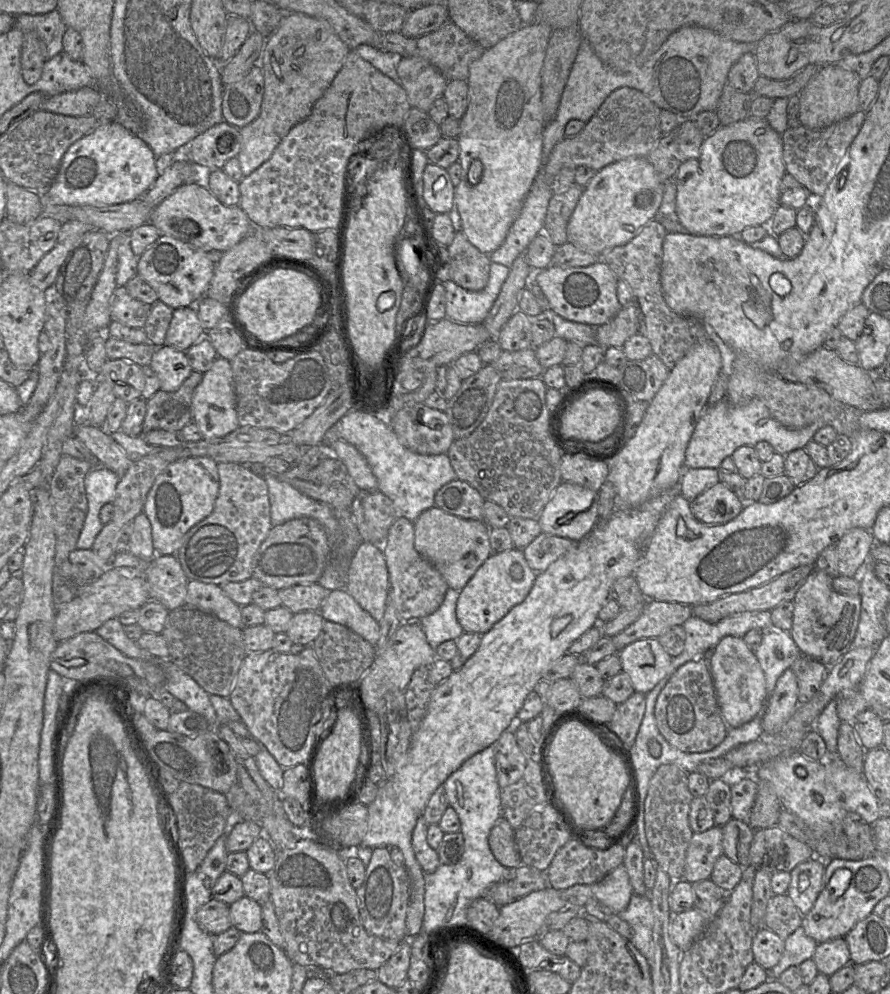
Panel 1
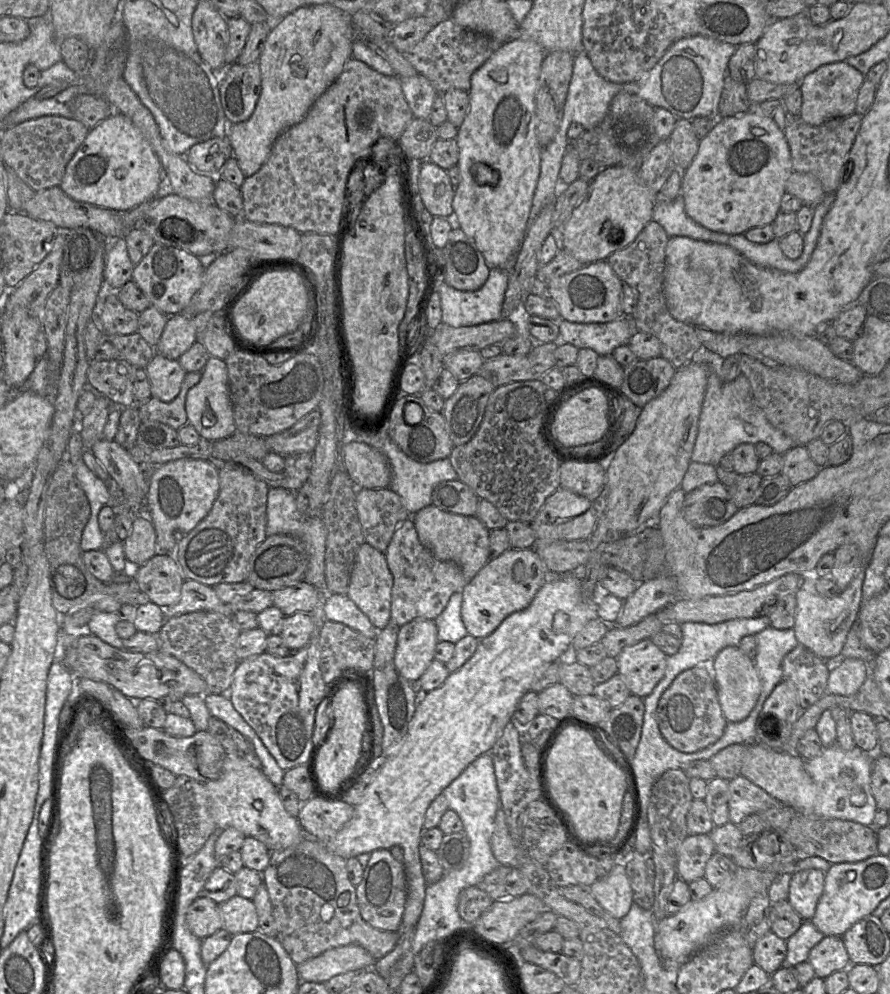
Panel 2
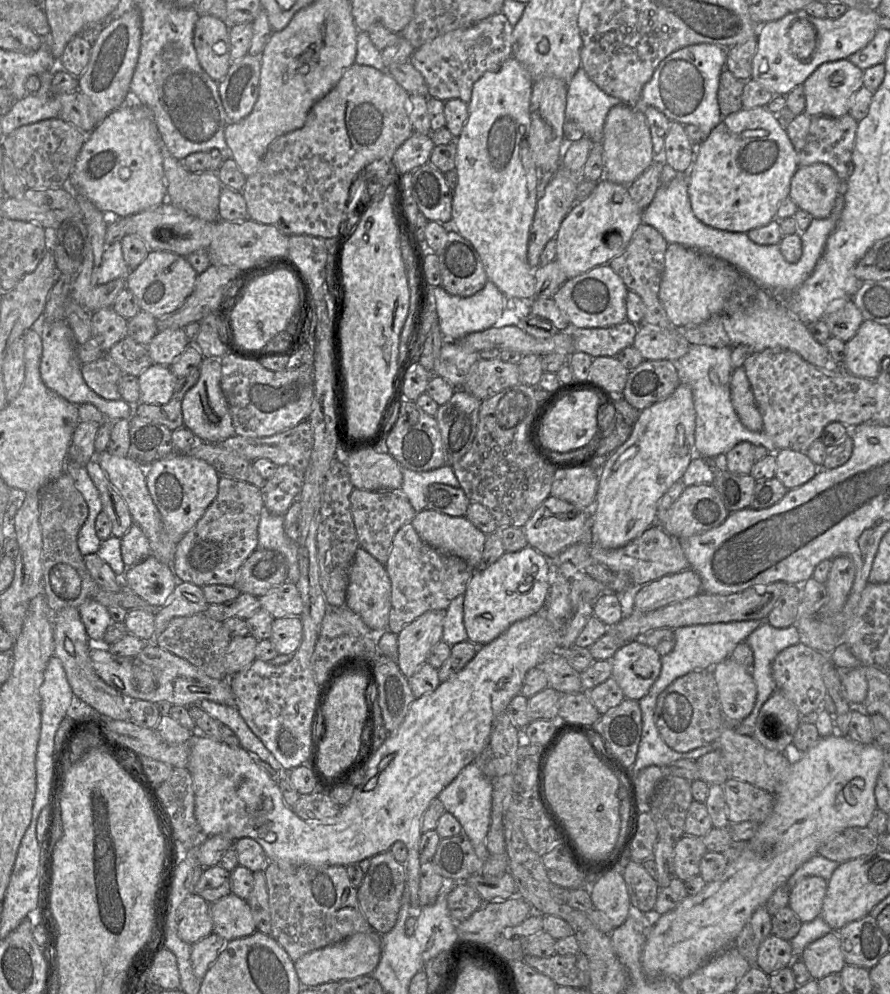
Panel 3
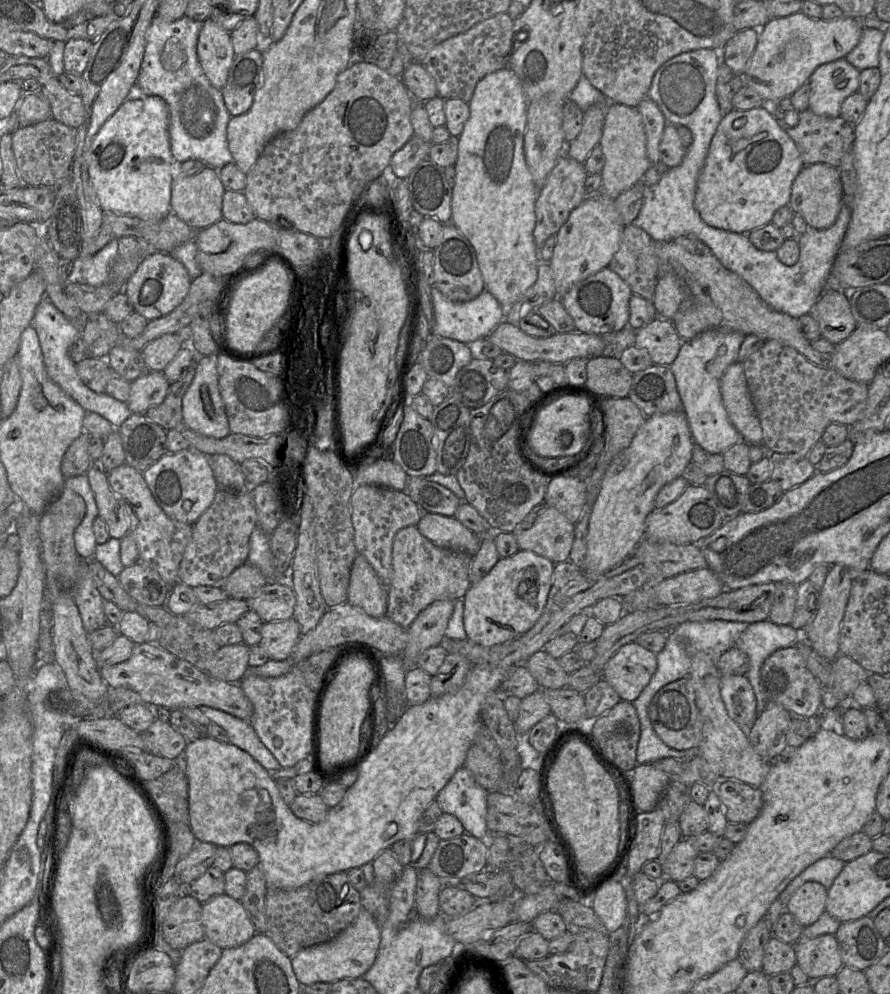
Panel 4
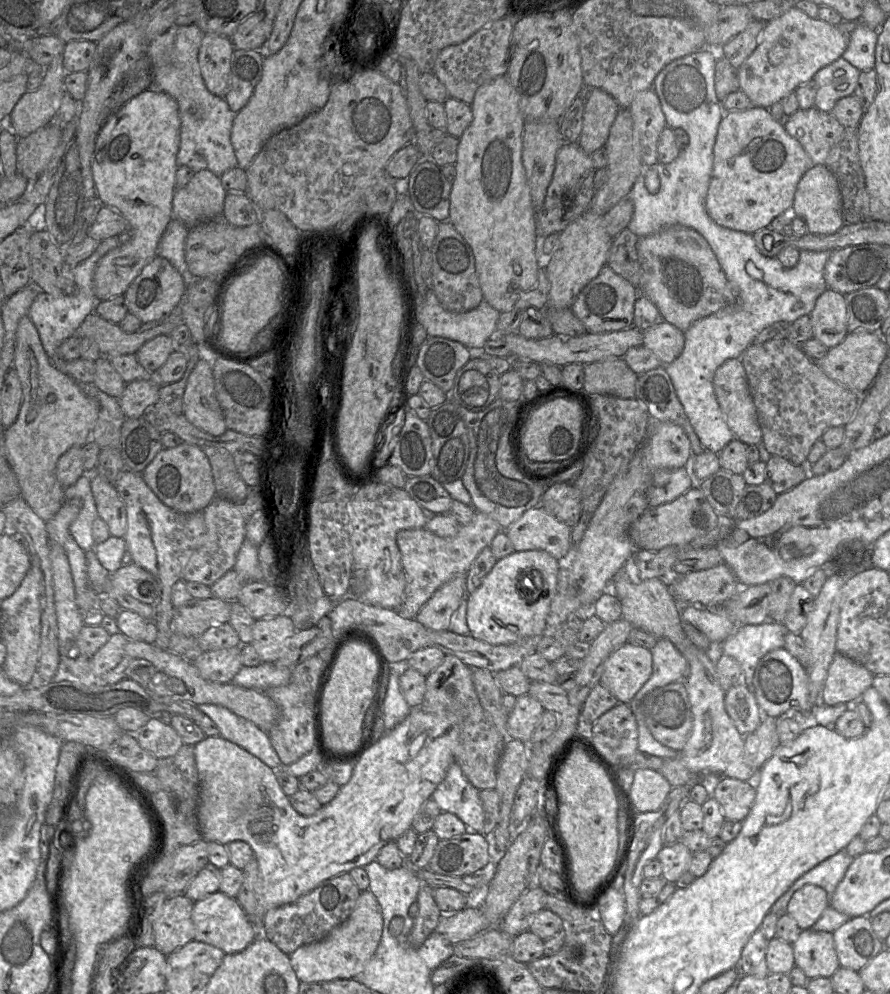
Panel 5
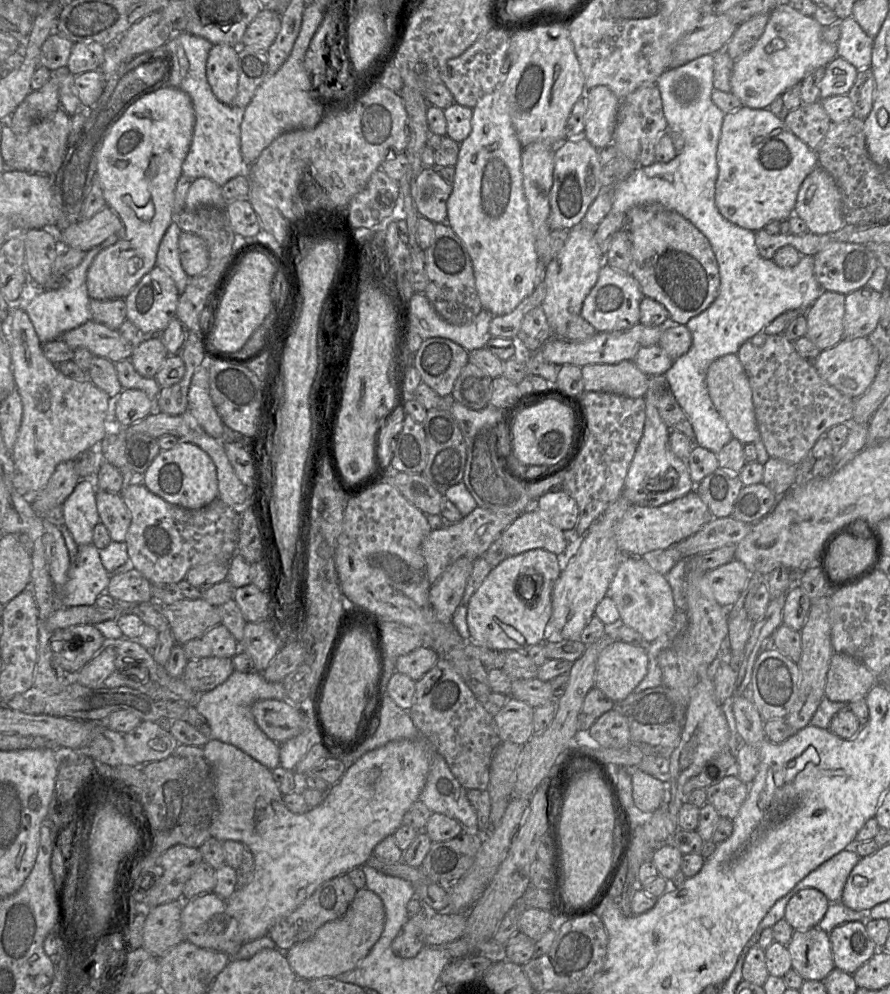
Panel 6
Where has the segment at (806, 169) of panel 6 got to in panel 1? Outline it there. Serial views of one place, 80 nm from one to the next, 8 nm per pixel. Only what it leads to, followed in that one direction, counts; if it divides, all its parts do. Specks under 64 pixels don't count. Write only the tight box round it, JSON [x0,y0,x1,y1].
[674,116,785,236]

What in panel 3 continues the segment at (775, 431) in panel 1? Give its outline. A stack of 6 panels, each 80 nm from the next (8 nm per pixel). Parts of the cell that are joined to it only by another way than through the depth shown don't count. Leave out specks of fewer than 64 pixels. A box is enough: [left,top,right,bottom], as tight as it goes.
[674,345,778,459]

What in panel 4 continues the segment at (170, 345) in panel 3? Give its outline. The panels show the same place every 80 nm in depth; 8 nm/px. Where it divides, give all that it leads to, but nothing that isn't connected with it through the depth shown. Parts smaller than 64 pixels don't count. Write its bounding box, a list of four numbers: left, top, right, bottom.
[141,333,183,372]

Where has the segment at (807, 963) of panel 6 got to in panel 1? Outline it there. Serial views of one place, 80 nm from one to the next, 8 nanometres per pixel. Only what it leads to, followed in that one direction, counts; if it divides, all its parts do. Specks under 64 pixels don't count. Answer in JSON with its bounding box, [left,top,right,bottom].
[812,937,851,977]

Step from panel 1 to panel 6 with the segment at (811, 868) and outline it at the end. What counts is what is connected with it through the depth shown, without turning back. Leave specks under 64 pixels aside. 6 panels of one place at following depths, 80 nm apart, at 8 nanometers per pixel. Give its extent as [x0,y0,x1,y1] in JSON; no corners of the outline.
[784,888,831,930]

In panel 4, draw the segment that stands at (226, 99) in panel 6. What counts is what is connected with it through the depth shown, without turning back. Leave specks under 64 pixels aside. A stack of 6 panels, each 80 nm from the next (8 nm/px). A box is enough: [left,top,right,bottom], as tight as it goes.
[197,18,235,90]

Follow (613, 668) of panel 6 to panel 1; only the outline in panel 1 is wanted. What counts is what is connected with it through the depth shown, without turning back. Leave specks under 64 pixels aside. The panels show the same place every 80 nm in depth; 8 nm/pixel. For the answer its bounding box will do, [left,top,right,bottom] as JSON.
[616,638,672,694]

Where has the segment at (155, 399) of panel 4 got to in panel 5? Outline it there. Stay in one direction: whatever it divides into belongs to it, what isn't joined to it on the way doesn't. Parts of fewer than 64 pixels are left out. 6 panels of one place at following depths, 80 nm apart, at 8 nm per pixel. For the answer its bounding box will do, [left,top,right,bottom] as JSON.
[118,378,166,419]

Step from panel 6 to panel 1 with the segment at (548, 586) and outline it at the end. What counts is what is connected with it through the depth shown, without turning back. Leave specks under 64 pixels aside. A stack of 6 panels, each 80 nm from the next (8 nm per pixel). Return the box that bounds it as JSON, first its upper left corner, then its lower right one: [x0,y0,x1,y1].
[456,549,537,634]

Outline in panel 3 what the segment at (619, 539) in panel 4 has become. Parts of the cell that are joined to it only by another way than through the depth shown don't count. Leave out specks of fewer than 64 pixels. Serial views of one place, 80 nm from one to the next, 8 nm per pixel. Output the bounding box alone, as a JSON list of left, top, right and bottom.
[591,383,695,549]

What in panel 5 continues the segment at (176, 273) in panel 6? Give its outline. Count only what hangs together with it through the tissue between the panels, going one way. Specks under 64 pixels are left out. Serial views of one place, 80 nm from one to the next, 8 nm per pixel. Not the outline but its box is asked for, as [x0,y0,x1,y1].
[157,218,204,287]

